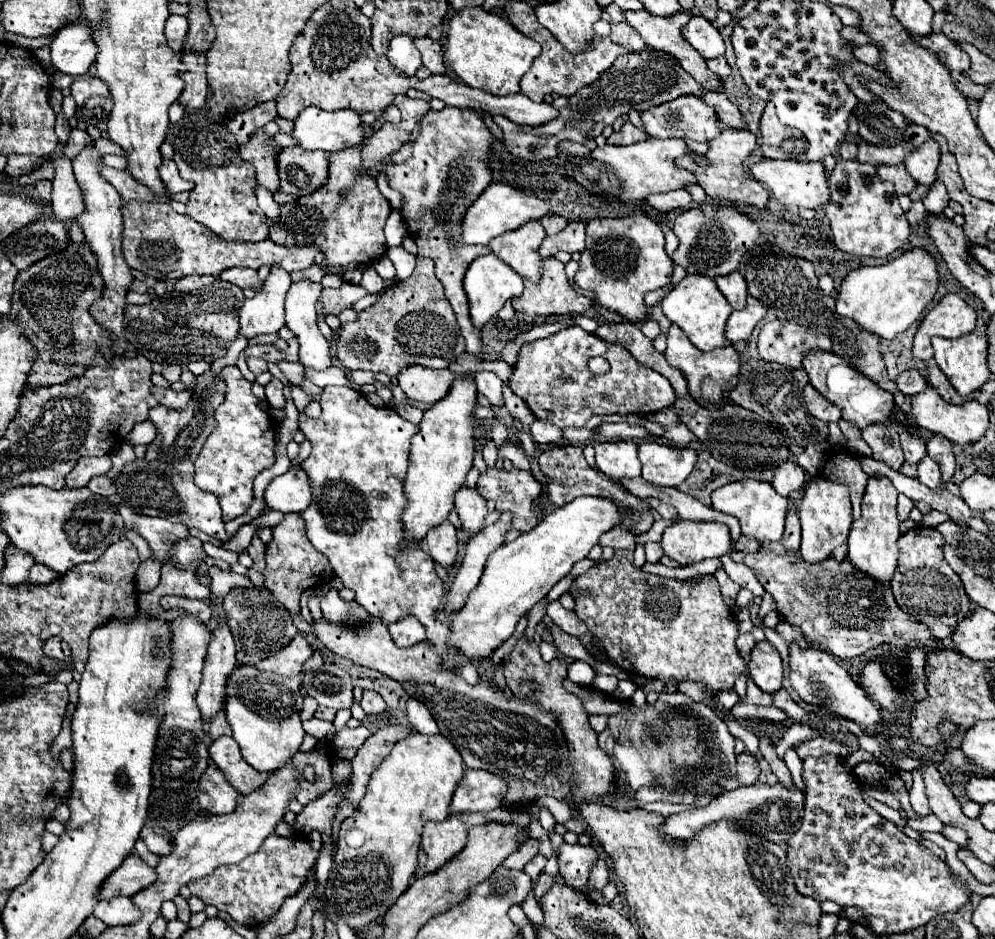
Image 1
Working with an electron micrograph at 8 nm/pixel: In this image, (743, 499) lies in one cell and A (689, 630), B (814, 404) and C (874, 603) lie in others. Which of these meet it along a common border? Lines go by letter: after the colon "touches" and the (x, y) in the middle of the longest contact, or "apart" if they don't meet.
A: apart
B: apart
C: touches (783, 530)

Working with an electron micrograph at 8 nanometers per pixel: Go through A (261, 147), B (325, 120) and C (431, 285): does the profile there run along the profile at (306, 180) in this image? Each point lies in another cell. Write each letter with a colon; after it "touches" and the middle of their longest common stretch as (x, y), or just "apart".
A: touches (278, 172)
B: touches (314, 150)
C: apart

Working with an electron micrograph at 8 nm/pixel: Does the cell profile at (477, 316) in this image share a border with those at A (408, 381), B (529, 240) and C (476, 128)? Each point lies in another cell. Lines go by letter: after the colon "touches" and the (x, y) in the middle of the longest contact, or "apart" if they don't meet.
A: apart
B: touches (507, 264)
C: touches (465, 292)

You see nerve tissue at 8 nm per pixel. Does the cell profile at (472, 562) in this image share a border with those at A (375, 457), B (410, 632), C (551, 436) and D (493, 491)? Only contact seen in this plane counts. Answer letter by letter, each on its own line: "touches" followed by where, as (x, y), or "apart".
A: touches (443, 600)
B: apart
C: apart
D: touches (509, 515)

